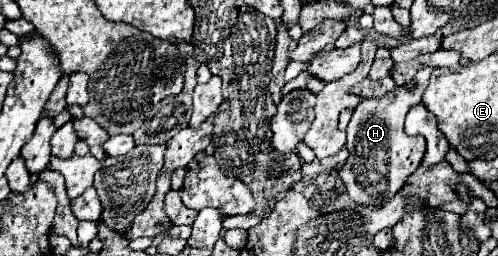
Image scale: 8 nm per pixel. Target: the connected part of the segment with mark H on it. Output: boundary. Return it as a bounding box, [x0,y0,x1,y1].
[339,67,433,205]

